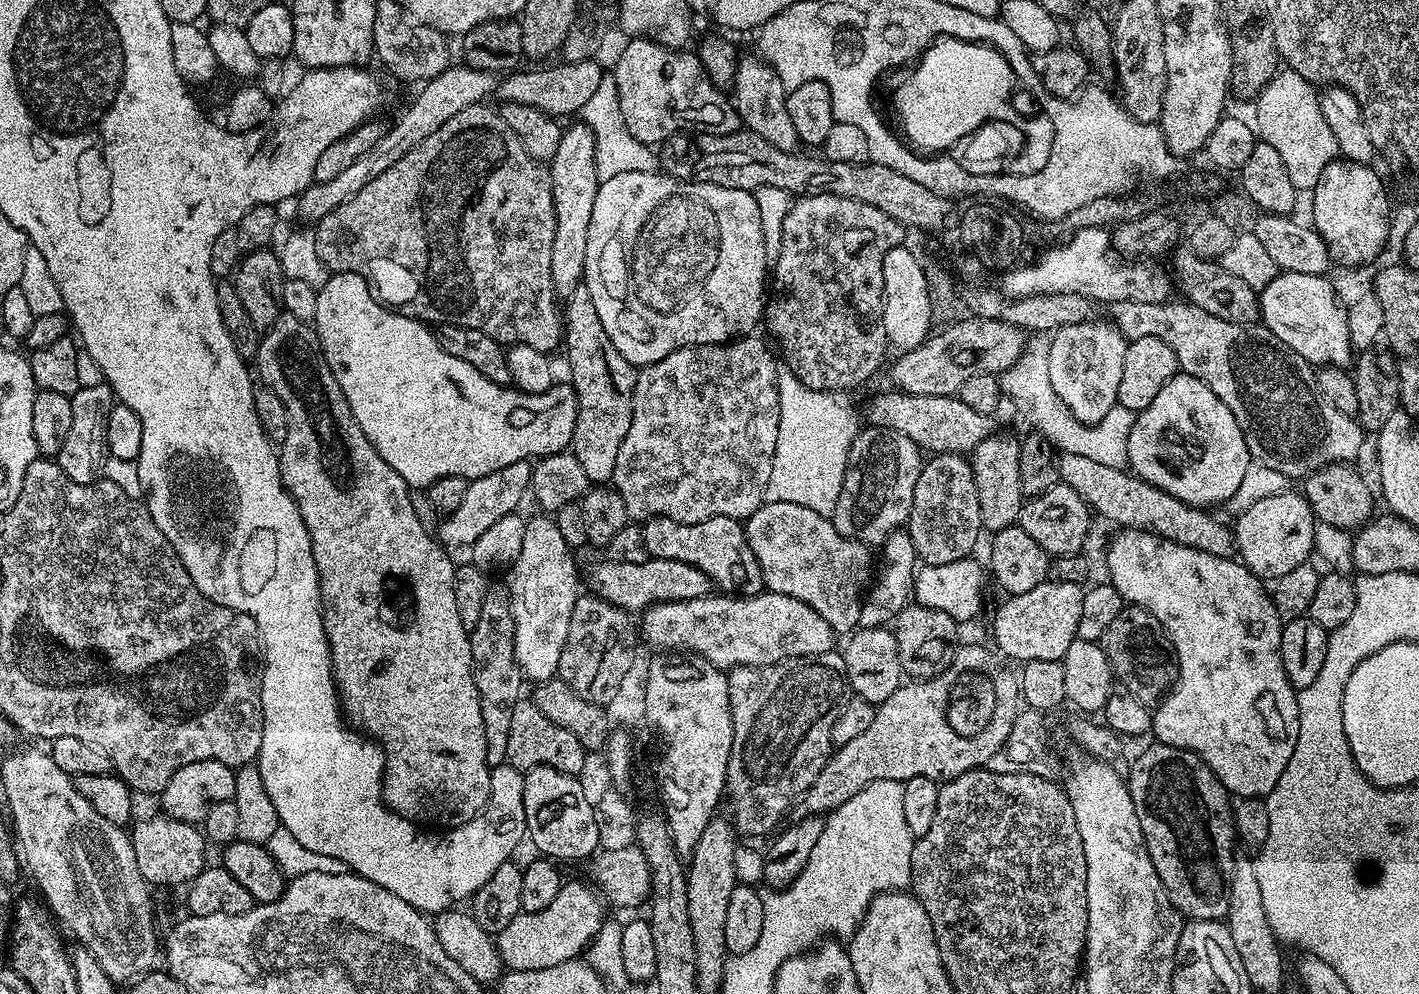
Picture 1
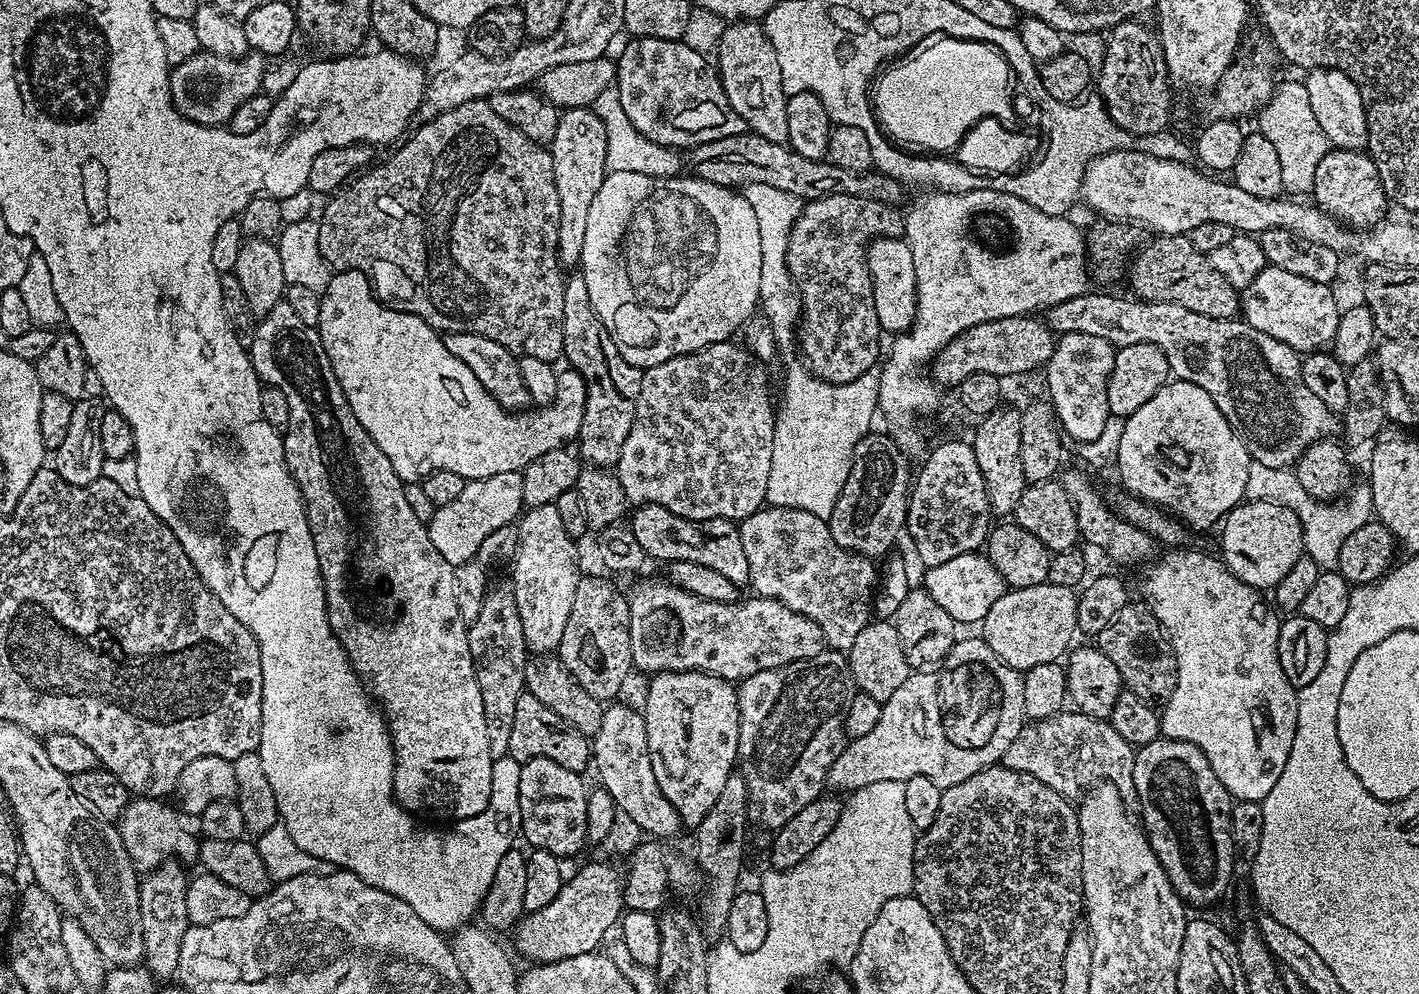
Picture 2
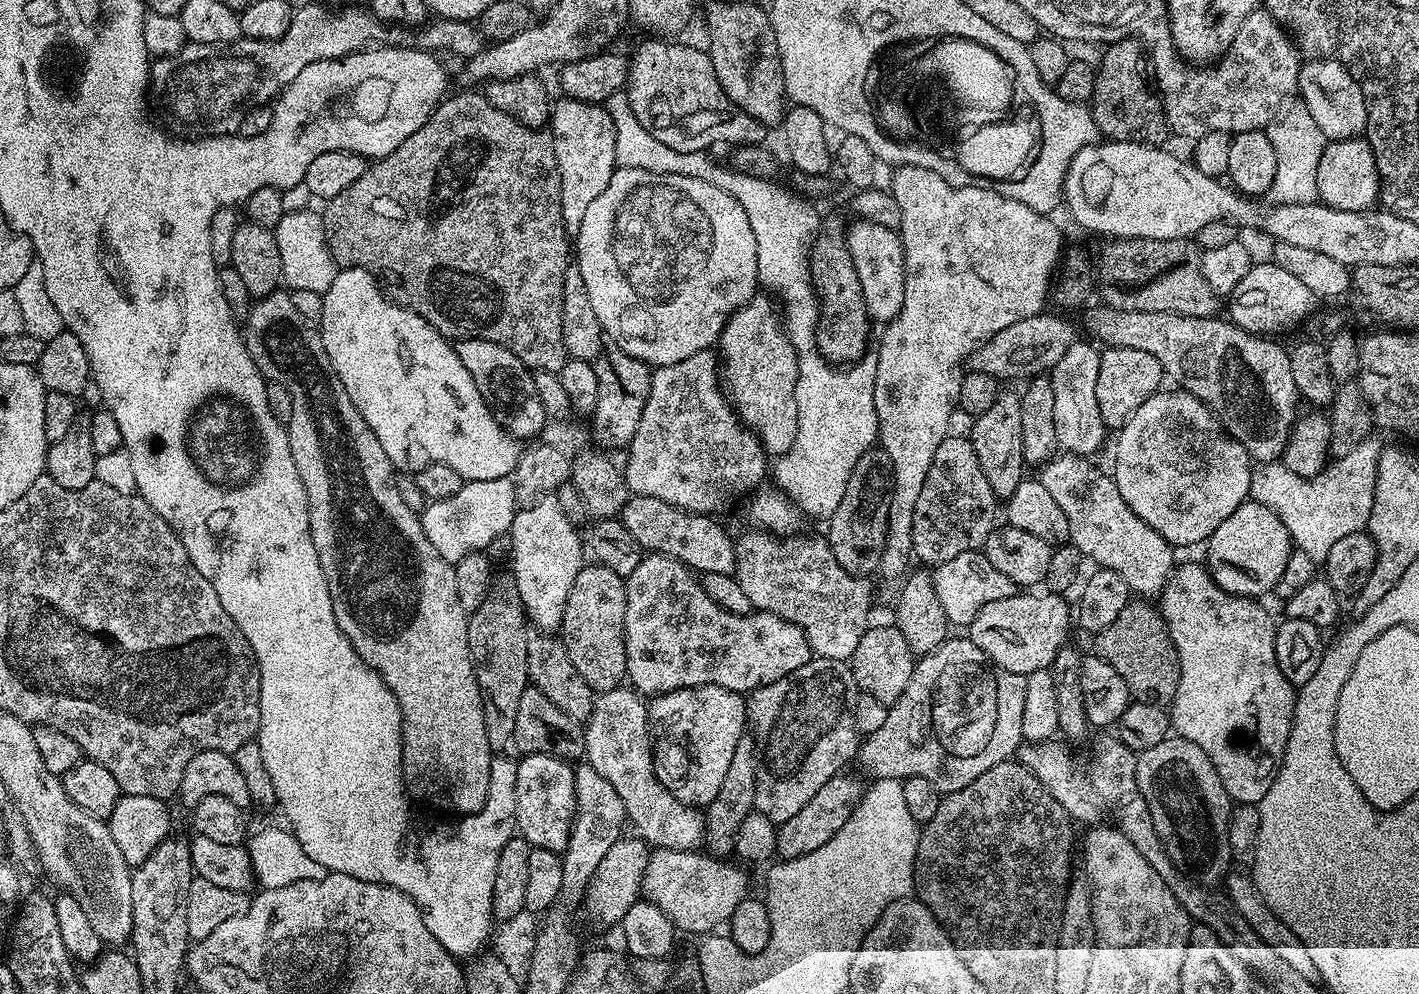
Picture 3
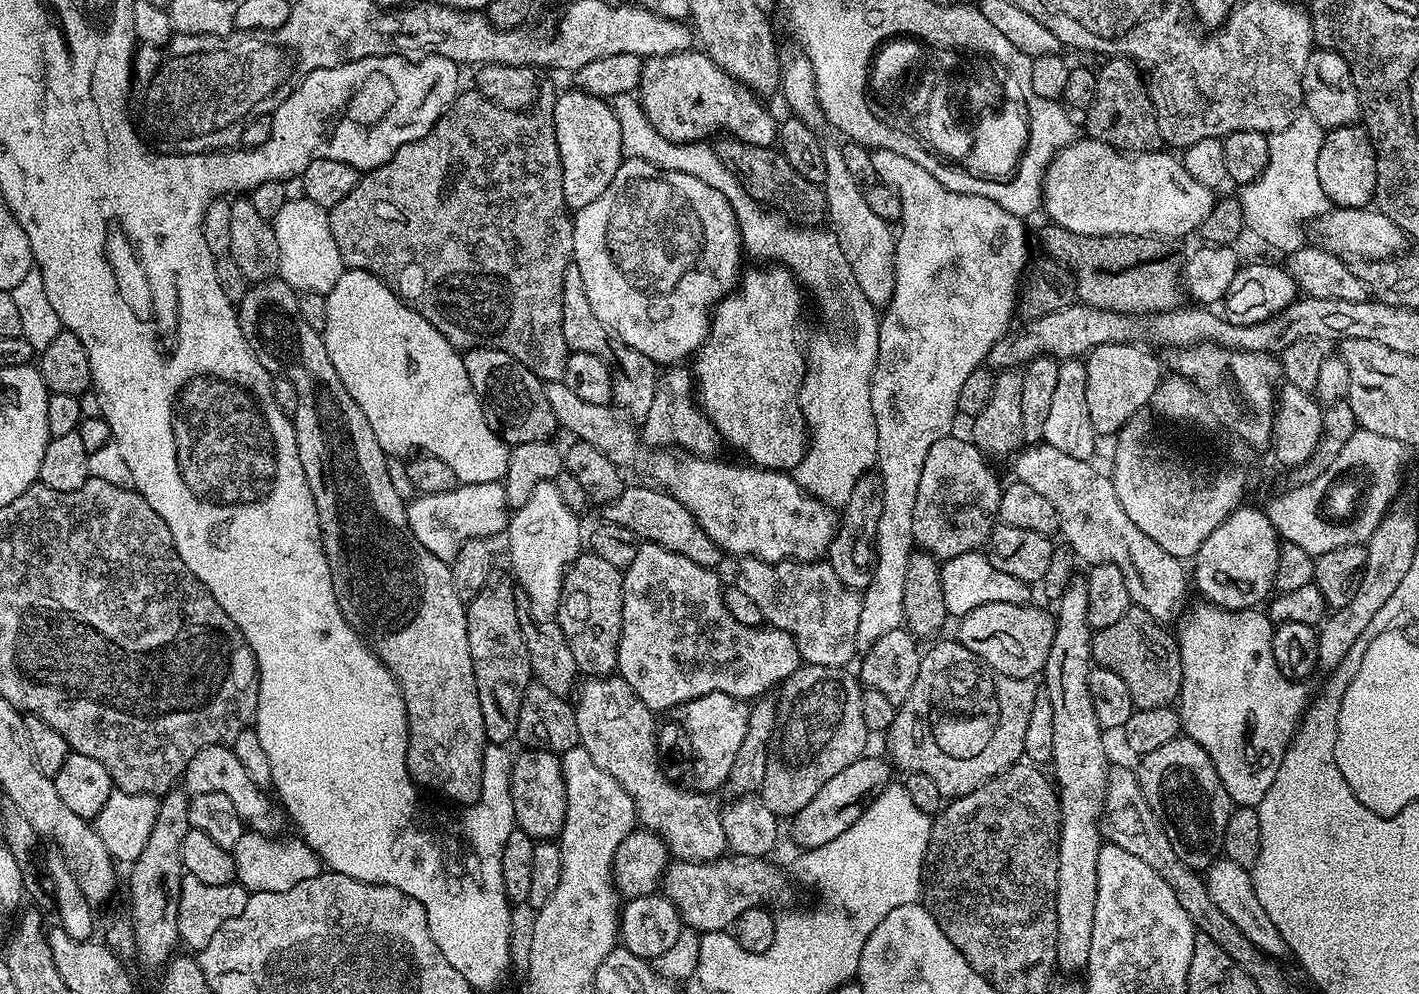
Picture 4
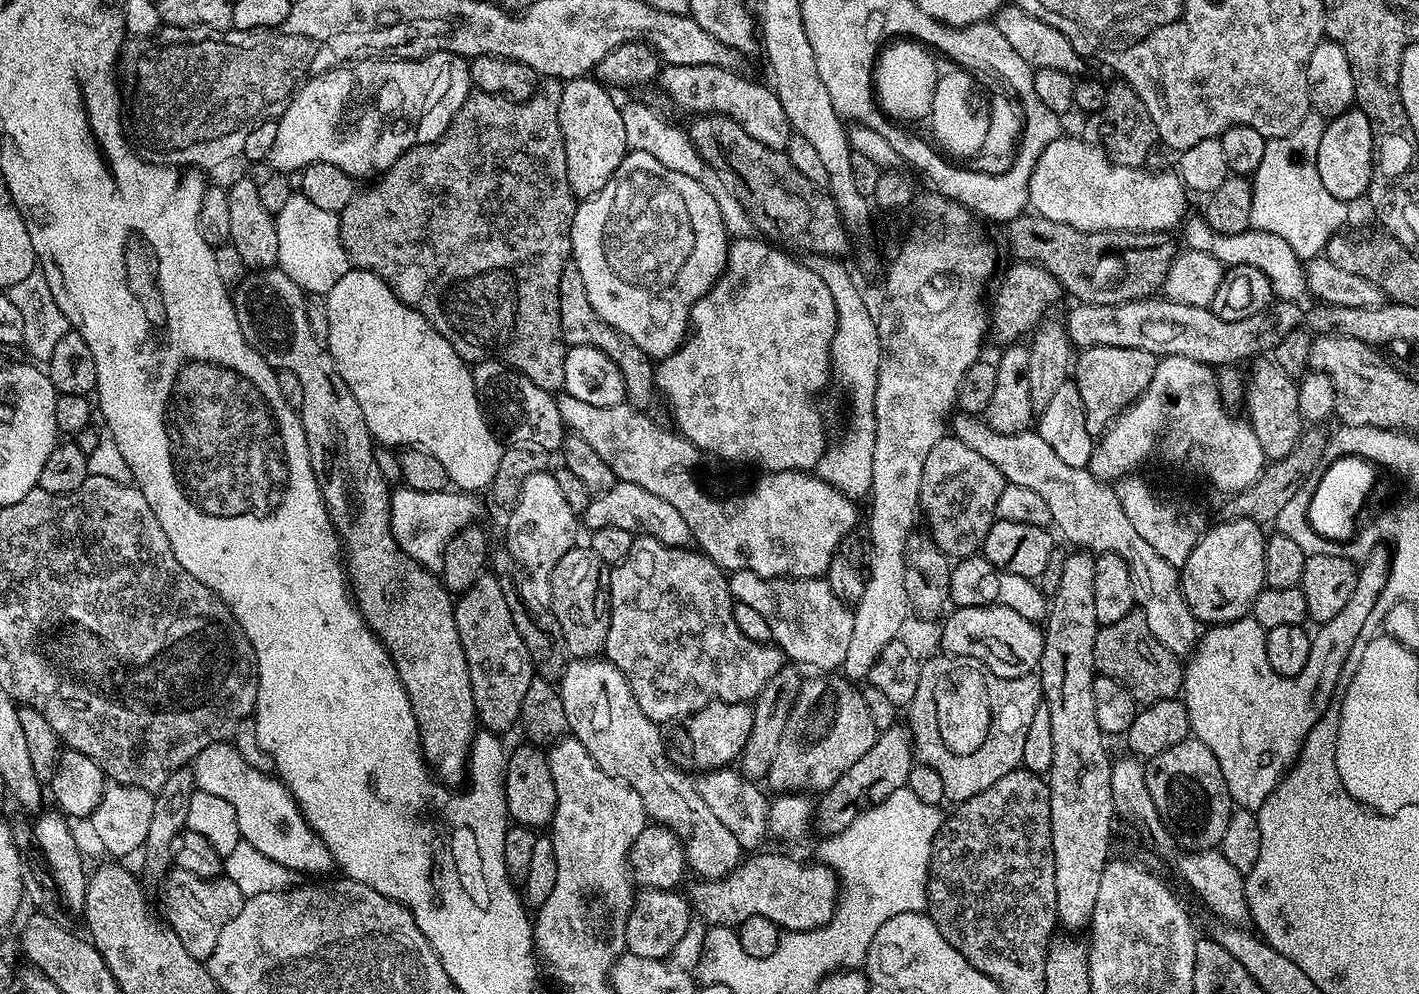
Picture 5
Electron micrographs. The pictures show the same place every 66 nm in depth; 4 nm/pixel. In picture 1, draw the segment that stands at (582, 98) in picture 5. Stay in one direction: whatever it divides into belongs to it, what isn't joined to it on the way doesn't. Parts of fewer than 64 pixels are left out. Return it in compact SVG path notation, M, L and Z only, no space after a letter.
M572 122L564 128L558 142L558 154L550 162L554 194L554 247L550 258L550 274L554 278L557 297L567 298L584 279L586 238L590 238L590 214L594 214L594 198L600 189L598 166L594 162L594 134L583 122Z

